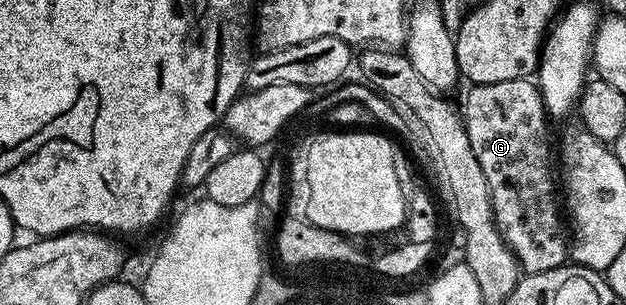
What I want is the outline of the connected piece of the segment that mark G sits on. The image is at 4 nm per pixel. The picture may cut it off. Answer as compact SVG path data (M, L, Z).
M520 78L519 80L503 80L503 84L470 85L468 89L469 95L465 98L465 110L463 106L465 131L467 132L467 140L471 144L471 152L475 152L475 160L479 160L479 168L483 168L483 176L487 176L487 188L491 188L491 204L493 205L493 215L495 216L498 232L503 236L507 248L511 248L511 252L517 257L517 265L521 267L525 274L547 272L551 268L566 265L571 254L571 242L567 237L566 223L565 226L561 223L563 210L559 205L559 186L558 183L557 186L553 183L553 174L555 178L555 158L554 155L553 158L549 155L549 121L551 121L551 118L545 109L541 87L537 85L536 81L529 78Z

